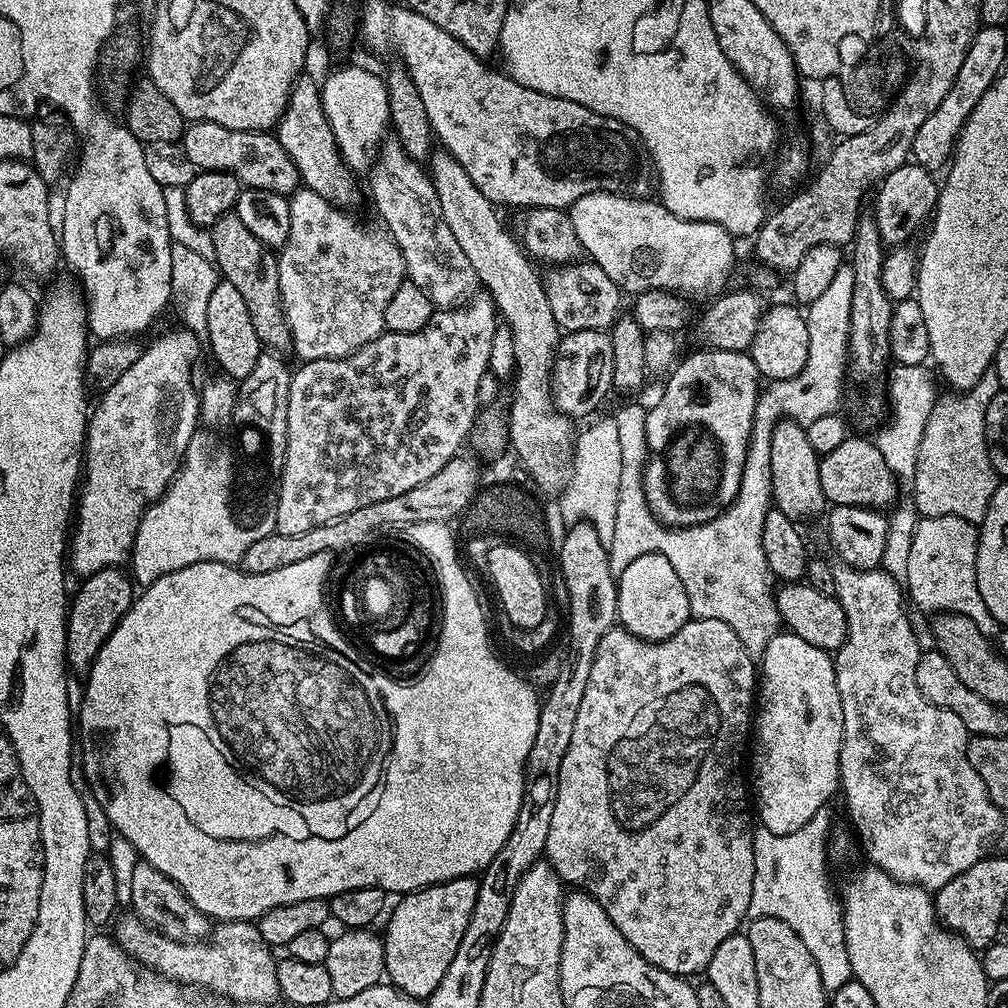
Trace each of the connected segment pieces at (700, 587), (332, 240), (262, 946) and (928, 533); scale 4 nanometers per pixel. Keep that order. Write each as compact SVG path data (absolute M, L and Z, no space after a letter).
M842 266L838 270L838 274L834 274L834 282L830 282L829 288L822 290L822 295L818 297L818 302L807 305L806 319L808 321L808 333L810 334L810 346L808 347L808 357L806 364L802 366L802 370L798 374L794 374L794 378L786 378L785 380L773 380L763 385L762 391L756 398L756 417L752 420L752 433L748 439L748 453L746 454L746 462L744 469L740 475L740 489L738 494L733 498L731 504L727 505L713 520L698 526L690 526L692 532L688 532L688 564L676 564L674 570L678 573L678 578L682 578L682 586L686 586L686 598L690 598L690 610L695 619L714 618L718 622L726 622L726 626L730 626L730 630L734 630L734 634L738 634L738 638L742 638L742 646L754 658L763 657L766 646L770 642L770 638L774 638L782 630L782 621L780 611L776 605L776 597L774 595L774 580L768 570L766 562L766 554L762 550L762 522L766 522L766 514L768 509L773 507L772 503L772 483L770 482L770 438L772 437L772 427L779 420L792 420L795 424L808 425L815 422L816 419L823 416L833 415L837 411L836 408L840 404L840 391L846 388L846 361L848 358L848 331L850 330L850 298L854 296L854 274L851 267Z
M303 186L291 193L290 234L278 252L278 282L286 320L292 335L291 351L306 360L340 360L351 356L386 330L384 315L398 286L406 283L408 266L400 248L383 231L371 232L343 208L337 208L314 190Z
M132 914L118 924L114 939L120 948L144 967L153 968L174 982L190 984L208 994L217 992L236 1004L272 1004L280 996L277 957L272 957L274 949L264 941L255 923L246 920L220 922L212 928L210 938L202 940L172 940Z
M926 516L917 519L906 565L906 592L911 603L913 600L922 611L965 616L982 630L984 636L991 637L998 625L990 610L986 610L986 602L982 602L978 590L976 555L979 537L977 525L966 522L966 518Z

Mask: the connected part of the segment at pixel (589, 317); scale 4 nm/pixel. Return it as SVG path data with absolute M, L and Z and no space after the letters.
M572 262L551 269L545 277L547 301L550 302L551 313L559 327L569 332L578 330L611 329L621 315L622 290L613 282L608 274L597 264L591 262Z

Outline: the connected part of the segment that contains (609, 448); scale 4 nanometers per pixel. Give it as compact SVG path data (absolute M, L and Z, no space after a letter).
M615 415L592 424L574 442L572 471L559 493L560 516L565 525L587 522L598 530L598 538L606 546L614 536L614 520L617 513L618 492L621 485L621 439L618 438L618 422Z

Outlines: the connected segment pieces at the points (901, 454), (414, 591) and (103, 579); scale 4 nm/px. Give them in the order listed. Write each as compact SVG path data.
M900 366L893 367L886 376L886 400L892 403L892 421L884 424L880 428L880 433L874 436L874 443L886 458L886 466L890 466L893 476L901 485L911 485L916 467L918 466L918 446L922 442L922 430L926 428L930 410L936 405L938 393L936 393L936 384L932 380L904 380L905 369Z
M403 538L376 543L369 542L361 544L359 548L347 549L335 561L330 573L330 600L338 617L340 631L370 663L397 678L412 678L431 660L440 641L440 627L444 625L440 583L436 580L431 559L425 556L423 549L416 548Z
M123 567L103 568L92 576L83 577L80 589L75 589L68 605L68 629L66 630L66 664L73 673L86 674L92 669L98 650L108 640L108 635L128 613L134 599L134 581Z

